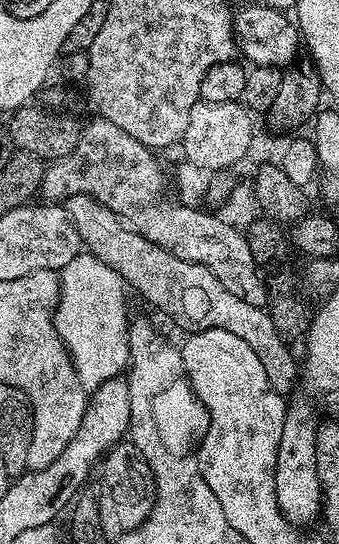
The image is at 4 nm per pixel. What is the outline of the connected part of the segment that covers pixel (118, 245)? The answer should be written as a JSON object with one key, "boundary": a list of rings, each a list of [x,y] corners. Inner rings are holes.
{"boundary":[[[68,197],[64,202],[64,208],[80,235],[85,252],[100,259],[100,263],[108,263],[108,267],[112,267],[112,271],[120,274],[127,286],[133,292],[135,289],[148,304],[155,305],[164,316],[171,317],[180,328],[186,329],[185,331],[190,333],[198,333],[202,329],[232,331],[232,335],[244,339],[244,343],[248,343],[248,347],[252,347],[252,351],[256,351],[256,356],[260,358],[260,364],[268,374],[268,383],[272,383],[276,392],[290,395],[294,385],[296,389],[296,382],[300,377],[299,362],[294,362],[294,353],[290,350],[293,348],[283,341],[282,336],[276,331],[269,313],[263,306],[249,305],[244,303],[244,299],[236,299],[236,295],[232,295],[232,291],[228,291],[228,287],[224,287],[224,283],[220,283],[216,279],[216,275],[212,275],[212,271],[208,271],[208,267],[176,259],[176,255],[172,255],[168,251],[164,251],[164,247],[144,239],[135,229],[130,228],[121,217],[108,211],[108,207],[104,207],[96,199]]]}

